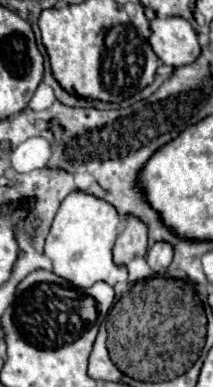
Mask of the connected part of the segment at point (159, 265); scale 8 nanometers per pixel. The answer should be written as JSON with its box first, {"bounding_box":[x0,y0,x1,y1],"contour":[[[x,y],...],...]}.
{"bounding_box":[148,241,174,273],"contour":[[[156,241],[156,243],[152,245],[152,249],[148,251],[148,263],[152,265],[152,269],[154,269],[156,273],[162,273],[162,271],[170,265],[172,257],[174,257],[174,249],[172,249],[172,245],[166,243],[166,241]]]}

